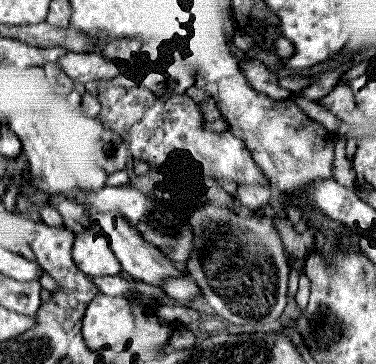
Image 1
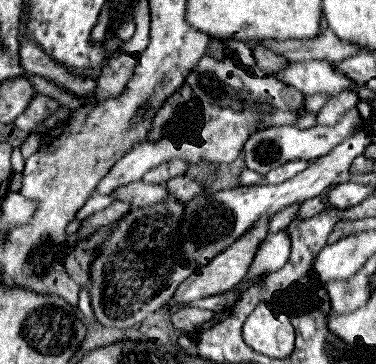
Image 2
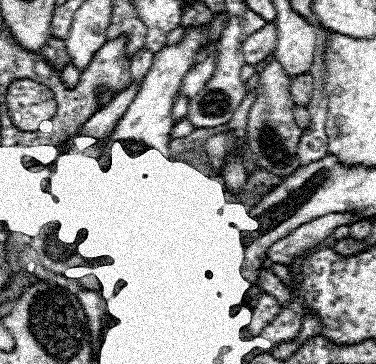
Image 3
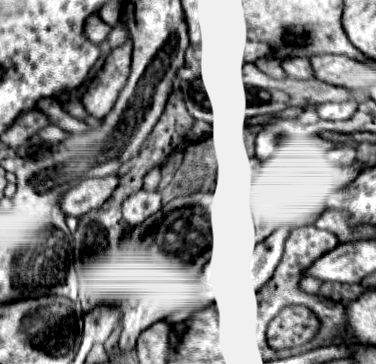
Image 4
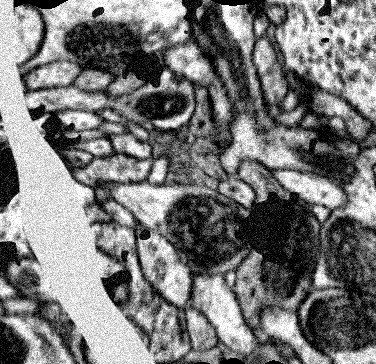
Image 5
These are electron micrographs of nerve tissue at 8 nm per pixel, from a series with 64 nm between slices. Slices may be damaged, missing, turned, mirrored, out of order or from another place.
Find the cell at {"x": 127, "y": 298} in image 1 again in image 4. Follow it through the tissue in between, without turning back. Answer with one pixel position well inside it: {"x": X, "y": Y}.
{"x": 295, "y": 327}

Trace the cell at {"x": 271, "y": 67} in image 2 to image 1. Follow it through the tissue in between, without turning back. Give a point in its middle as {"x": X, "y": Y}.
{"x": 122, "y": 51}

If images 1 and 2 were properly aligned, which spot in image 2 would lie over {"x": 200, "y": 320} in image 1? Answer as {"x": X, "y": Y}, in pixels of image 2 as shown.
{"x": 177, "y": 320}

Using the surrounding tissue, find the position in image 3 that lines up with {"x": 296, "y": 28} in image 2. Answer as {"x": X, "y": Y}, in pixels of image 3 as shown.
{"x": 340, "y": 70}

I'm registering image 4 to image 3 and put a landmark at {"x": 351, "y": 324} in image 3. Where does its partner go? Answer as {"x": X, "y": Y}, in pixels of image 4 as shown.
{"x": 2, "y": 27}

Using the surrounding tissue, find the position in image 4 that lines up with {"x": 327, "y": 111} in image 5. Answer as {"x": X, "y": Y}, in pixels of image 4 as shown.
{"x": 44, "y": 126}

